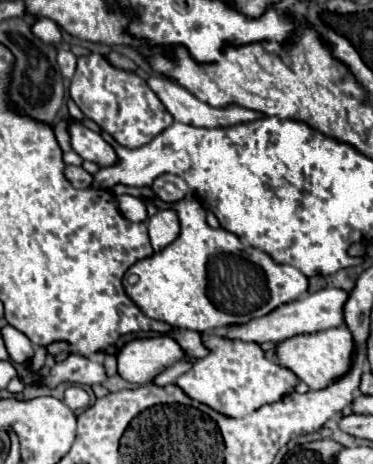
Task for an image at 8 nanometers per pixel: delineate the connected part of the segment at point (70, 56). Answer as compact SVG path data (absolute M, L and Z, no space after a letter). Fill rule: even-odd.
M59 50L59 54L57 54L57 64L59 64L59 68L61 68L61 74L63 74L65 78L71 78L73 72L75 72L77 56L75 56L73 52L69 52L69 50Z

